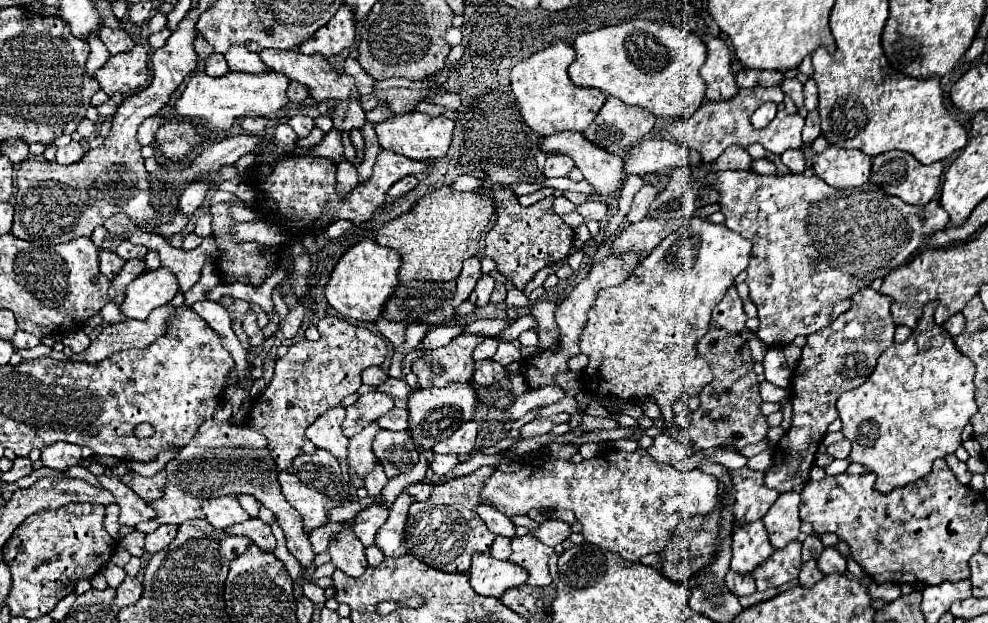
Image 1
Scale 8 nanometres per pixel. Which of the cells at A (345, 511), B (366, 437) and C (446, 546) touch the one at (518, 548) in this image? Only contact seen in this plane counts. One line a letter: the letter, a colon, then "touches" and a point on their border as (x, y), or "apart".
A: apart
B: apart
C: apart

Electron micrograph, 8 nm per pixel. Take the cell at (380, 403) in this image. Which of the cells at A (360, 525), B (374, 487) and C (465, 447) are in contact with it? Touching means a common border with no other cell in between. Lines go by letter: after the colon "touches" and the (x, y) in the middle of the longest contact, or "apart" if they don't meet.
A: apart
B: apart
C: apart

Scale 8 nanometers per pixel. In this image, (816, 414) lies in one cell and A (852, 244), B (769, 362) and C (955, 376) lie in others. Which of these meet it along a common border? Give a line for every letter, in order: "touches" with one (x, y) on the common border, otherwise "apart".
A: touches (840, 313)
B: touches (790, 379)
C: touches (863, 382)

